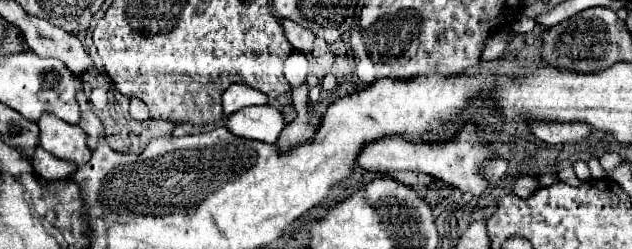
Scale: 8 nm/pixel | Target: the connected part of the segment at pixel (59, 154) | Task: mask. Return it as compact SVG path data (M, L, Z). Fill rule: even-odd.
M45 114L39 120L39 144L55 158L73 162L75 166L81 166L91 158L87 134L79 126L67 124L53 114Z

